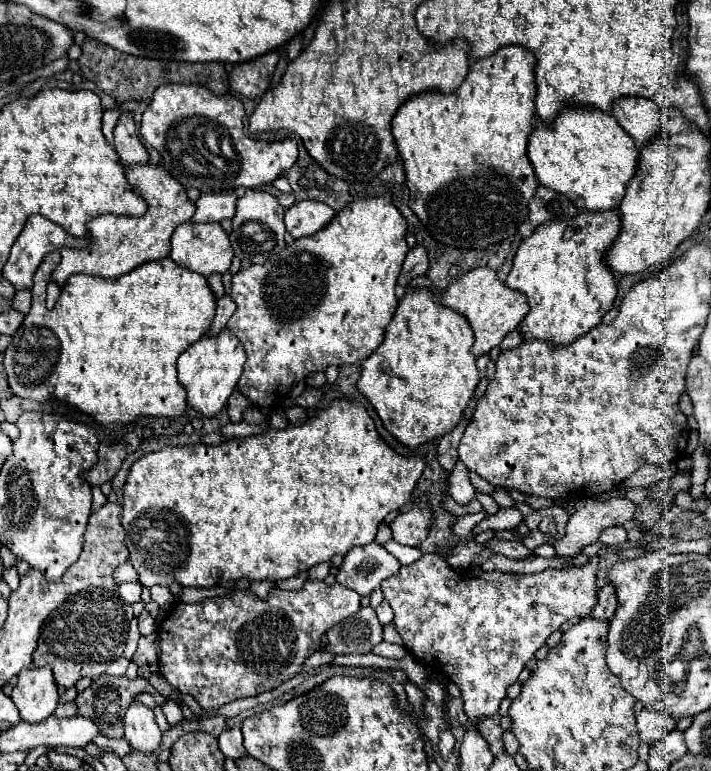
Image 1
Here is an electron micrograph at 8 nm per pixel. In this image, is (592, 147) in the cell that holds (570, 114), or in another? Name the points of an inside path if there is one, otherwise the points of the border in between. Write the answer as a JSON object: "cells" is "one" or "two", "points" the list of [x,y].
{"cells":"one","points":[[581,129]]}

